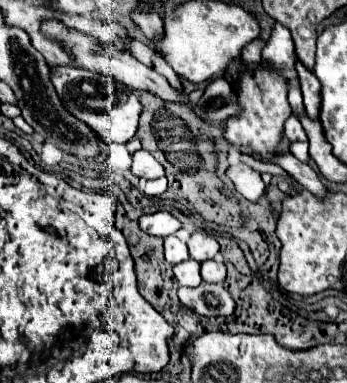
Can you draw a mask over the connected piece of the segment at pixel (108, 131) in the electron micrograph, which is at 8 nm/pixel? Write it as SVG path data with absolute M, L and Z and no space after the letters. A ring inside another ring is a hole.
M59 66L59 70L51 70L51 78L65 108L77 120L85 122L91 130L95 130L95 134L105 144L127 144L137 134L143 106L127 86L113 84L111 76L71 66Z

